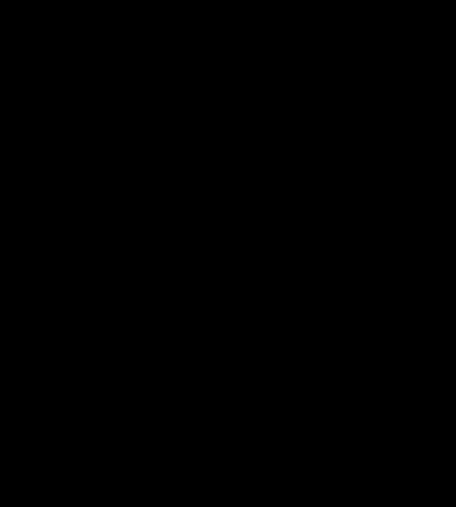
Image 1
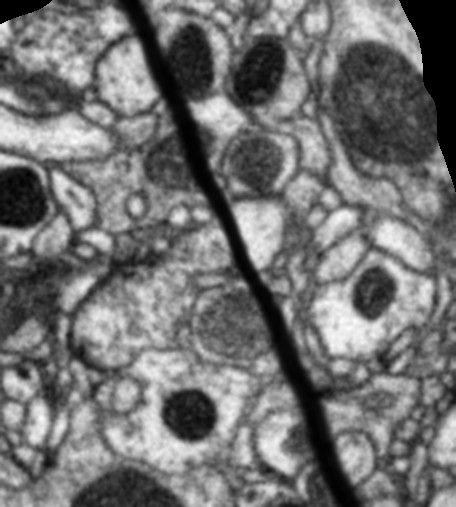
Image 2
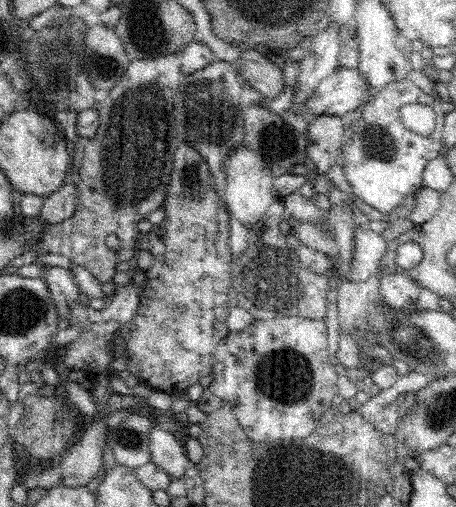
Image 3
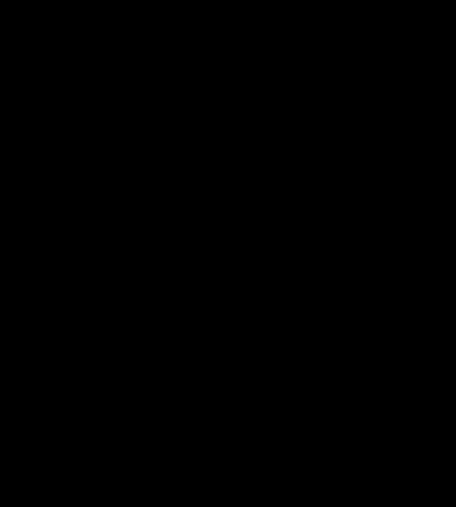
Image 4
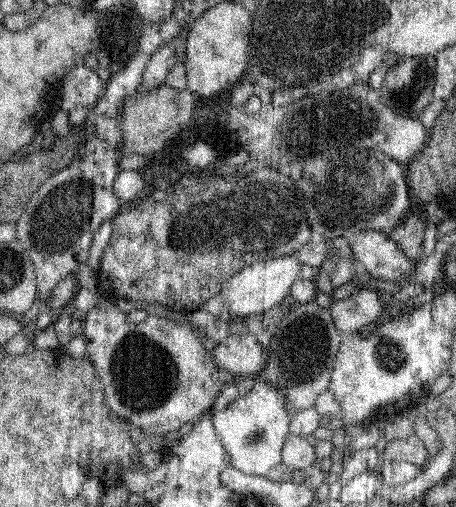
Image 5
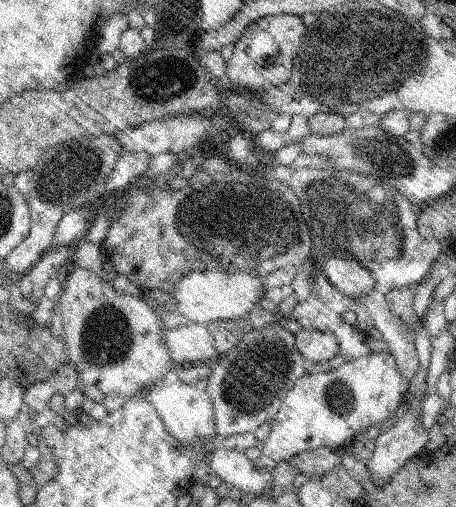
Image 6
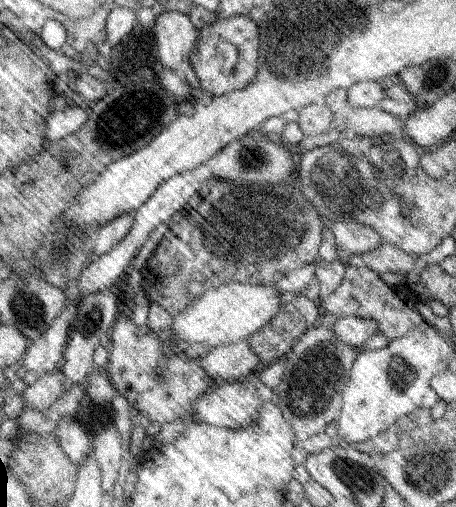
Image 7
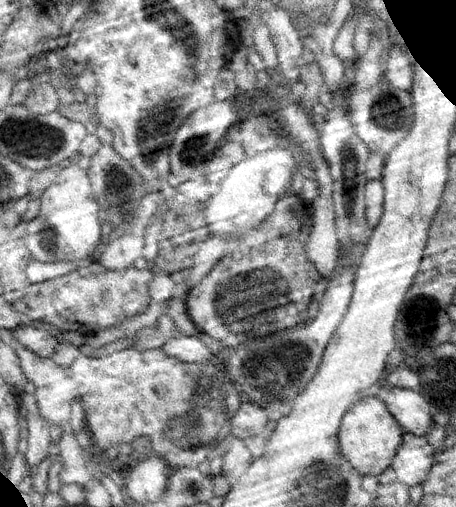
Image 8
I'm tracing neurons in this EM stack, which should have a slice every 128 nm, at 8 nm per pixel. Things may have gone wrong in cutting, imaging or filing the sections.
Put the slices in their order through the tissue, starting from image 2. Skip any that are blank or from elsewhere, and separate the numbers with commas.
2, 3, 5, 6, 7, 8

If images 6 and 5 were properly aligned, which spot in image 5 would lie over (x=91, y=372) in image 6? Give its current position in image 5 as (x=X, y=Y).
(x=139, y=405)

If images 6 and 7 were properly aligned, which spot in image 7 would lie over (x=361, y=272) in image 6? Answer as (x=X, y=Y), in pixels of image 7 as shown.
(x=384, y=241)

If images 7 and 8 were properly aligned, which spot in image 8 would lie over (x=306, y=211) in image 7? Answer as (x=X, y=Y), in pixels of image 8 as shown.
(x=219, y=341)

